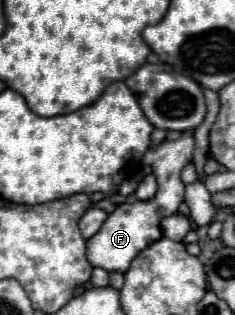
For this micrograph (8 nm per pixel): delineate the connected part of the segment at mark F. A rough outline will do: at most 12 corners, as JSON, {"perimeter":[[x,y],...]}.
{"perimeter":[[193,131],[143,157],[159,191],[129,199],[87,239],[93,267],[125,273],[185,201]]}

